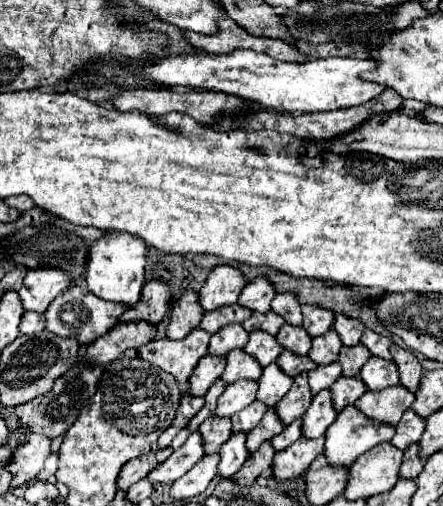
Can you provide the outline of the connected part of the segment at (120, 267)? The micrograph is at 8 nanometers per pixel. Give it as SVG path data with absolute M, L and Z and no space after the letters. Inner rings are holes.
M109 232L99 240L95 240L89 250L85 286L101 300L133 308L141 298L141 288L145 282L145 262L147 262L147 244L141 238L121 232Z

